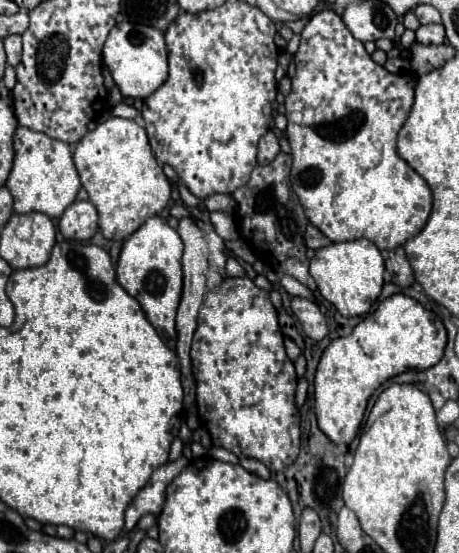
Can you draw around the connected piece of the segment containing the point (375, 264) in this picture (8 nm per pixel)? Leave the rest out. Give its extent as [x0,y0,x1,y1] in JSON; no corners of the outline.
[310,238,385,316]

